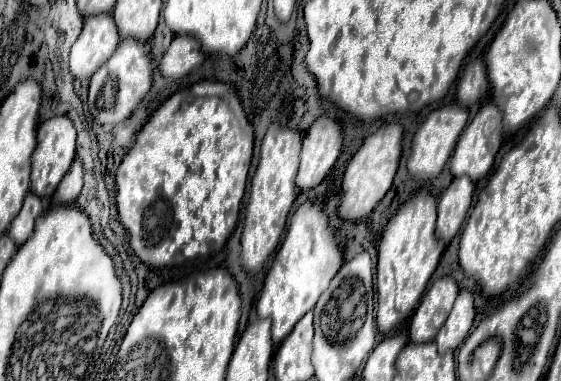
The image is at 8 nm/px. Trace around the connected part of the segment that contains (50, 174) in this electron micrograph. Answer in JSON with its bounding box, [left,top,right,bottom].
[30,116,76,198]

